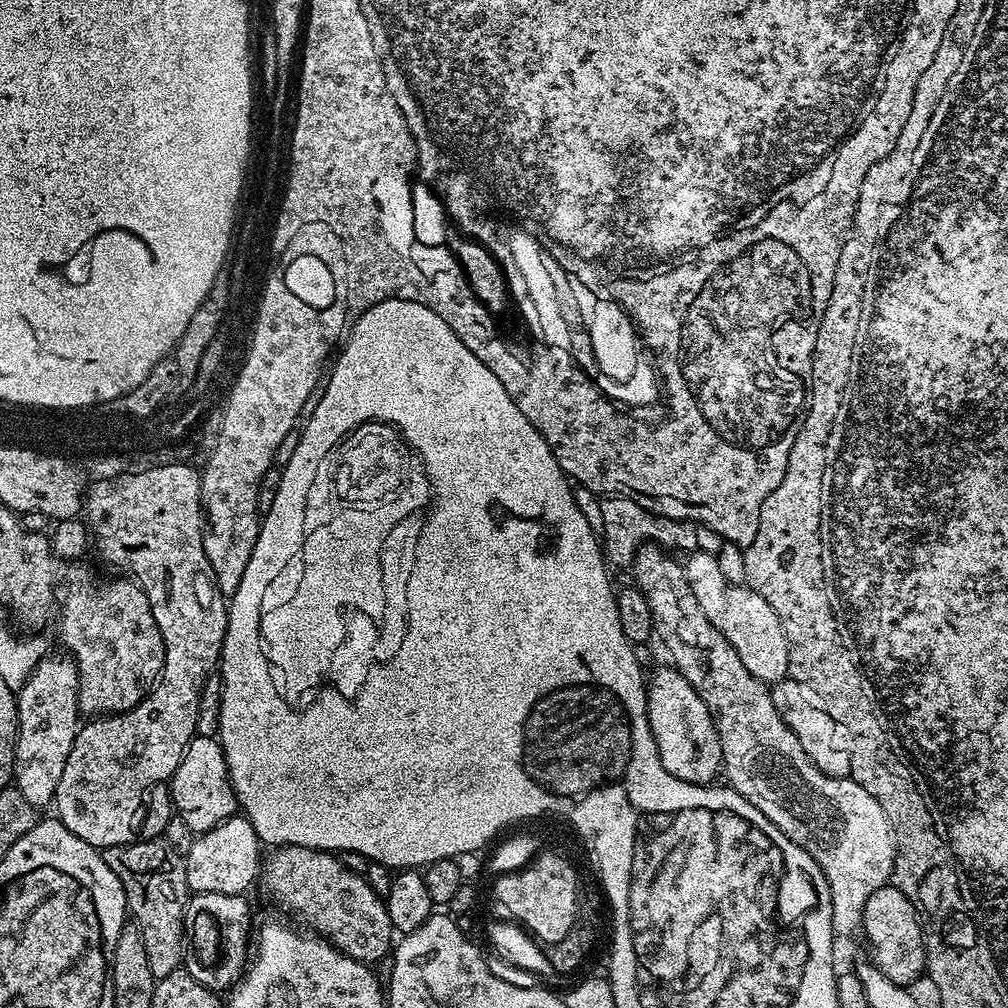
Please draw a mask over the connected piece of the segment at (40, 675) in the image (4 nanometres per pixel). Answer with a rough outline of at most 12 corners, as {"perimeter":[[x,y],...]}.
{"perimeter":[[45,655],[16,698],[14,786],[55,801],[82,723],[80,672]]}

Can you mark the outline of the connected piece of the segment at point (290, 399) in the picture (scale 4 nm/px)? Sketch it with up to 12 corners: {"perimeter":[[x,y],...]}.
{"perimeter":[[260,320],[216,455],[200,478],[238,550],[204,548],[216,588],[238,590],[274,450],[321,383],[336,326]]}

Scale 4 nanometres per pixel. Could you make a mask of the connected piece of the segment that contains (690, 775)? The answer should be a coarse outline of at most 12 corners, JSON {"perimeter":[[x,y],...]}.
{"perimeter":[[674,666],[647,681],[662,766],[691,784],[722,772],[710,710]]}

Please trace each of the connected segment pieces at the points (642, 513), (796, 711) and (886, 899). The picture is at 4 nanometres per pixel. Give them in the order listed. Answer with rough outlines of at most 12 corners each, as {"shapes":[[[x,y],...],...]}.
{"shapes":[[[628,496],[601,501],[611,567],[629,569],[649,542],[698,550],[692,520],[655,515]],[[791,678],[774,710],[829,778],[852,775],[852,735]],[[902,890],[866,898],[862,936],[890,982],[925,975],[922,916]]]}

